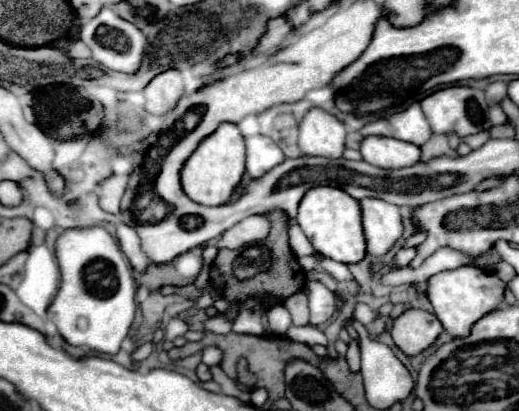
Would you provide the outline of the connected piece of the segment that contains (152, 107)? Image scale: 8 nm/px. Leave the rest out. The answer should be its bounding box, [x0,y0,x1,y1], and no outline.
[146,70,184,116]

